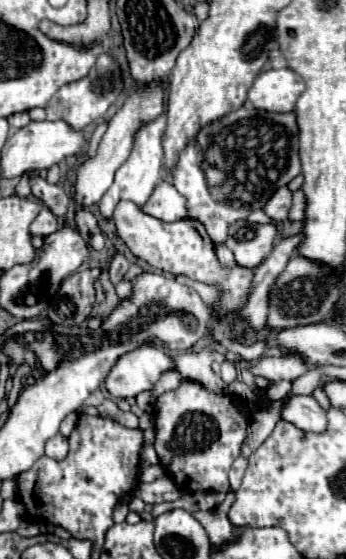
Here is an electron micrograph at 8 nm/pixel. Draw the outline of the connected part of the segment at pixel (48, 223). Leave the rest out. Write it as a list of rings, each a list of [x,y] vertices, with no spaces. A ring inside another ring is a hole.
[[[43,208],[43,210],[39,212],[39,216],[31,222],[29,232],[31,232],[31,236],[47,236],[47,234],[55,232],[57,226],[59,226],[59,224],[57,224],[57,218],[55,218],[47,208]]]

